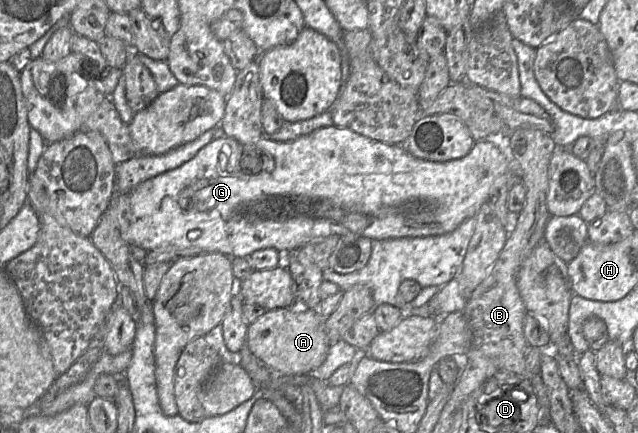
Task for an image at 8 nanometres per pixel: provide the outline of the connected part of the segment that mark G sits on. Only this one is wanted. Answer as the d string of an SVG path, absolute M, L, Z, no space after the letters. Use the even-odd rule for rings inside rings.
M335 125L319 128L308 135L299 137L289 142L278 142L268 136L263 136L255 143L243 144L231 137L213 139L210 143L198 151L195 157L181 166L150 178L132 189L128 193L117 193L112 197L112 206L116 208L116 217L119 223L120 235L130 246L137 246L146 251L151 251L164 245L174 245L184 248L197 248L202 253L218 252L230 258L249 257L257 250L274 248L285 254L302 248L308 242L330 235L337 235L341 238L345 236L363 236L371 240L384 240L401 237L423 237L442 235L455 230L465 219L474 217L480 207L488 202L488 195L493 181L502 174L514 173L513 161L508 156L506 148L498 144L497 141L479 140L474 143L469 153L458 159L435 162L414 157L407 152L403 145L390 145L375 139L358 134L353 130L341 128ZM258 154L256 168L252 167L249 160L247 167L251 171L241 167L243 155ZM272 156L274 160L273 170L267 170L267 159ZM194 186L193 191L180 200L181 193L188 187Z

